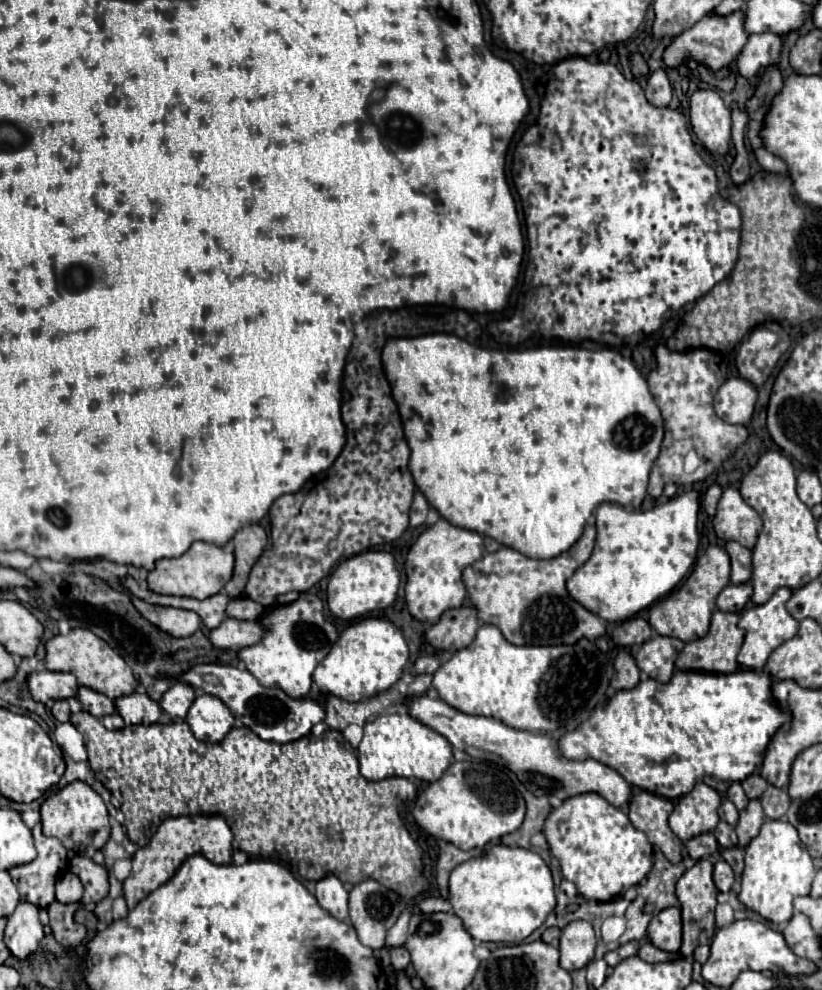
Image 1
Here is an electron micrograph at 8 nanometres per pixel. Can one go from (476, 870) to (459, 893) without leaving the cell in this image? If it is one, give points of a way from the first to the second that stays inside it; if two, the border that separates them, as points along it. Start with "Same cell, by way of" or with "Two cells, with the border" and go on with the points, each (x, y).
Same cell, by way of (458, 877)

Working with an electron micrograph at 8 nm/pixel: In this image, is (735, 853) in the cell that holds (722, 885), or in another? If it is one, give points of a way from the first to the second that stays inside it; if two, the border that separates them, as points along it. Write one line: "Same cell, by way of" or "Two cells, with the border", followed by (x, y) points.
Two cells, with the border (719, 857), (722, 857), (733, 868), (733, 873), (736, 875), (737, 882)

